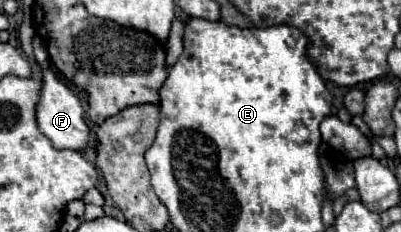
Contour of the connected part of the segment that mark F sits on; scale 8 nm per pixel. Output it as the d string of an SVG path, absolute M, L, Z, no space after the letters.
M37 35L33 38L33 52L35 59L43 69L42 86L40 86L40 100L36 104L36 122L40 132L54 144L54 148L72 148L72 150L82 150L88 144L90 138L90 128L84 122L84 108L76 94L62 84L52 68L48 64L48 52L42 44L42 40Z

